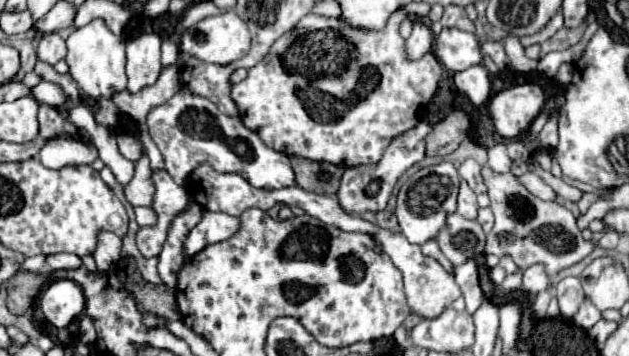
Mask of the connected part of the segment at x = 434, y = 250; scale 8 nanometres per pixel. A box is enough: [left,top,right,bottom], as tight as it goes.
[422,239,452,271]

